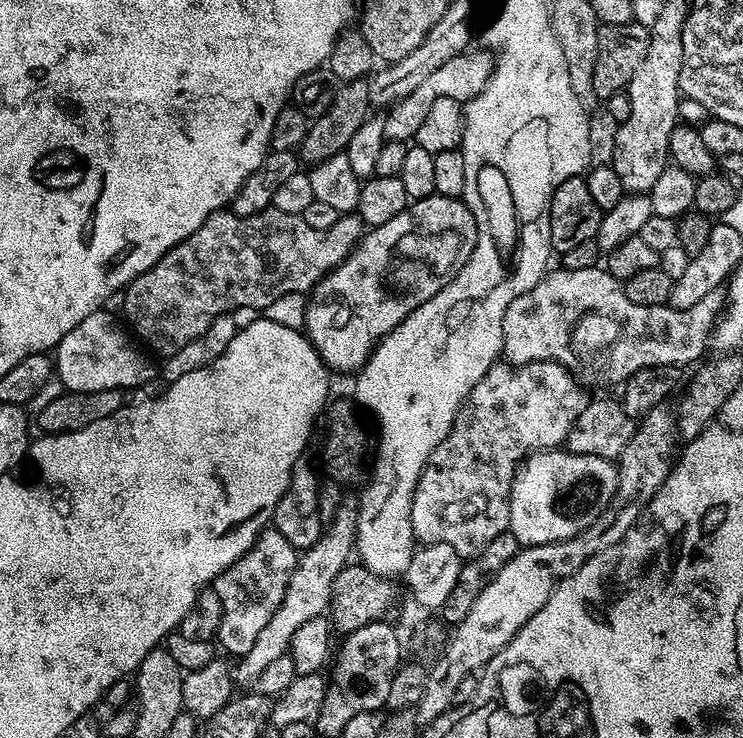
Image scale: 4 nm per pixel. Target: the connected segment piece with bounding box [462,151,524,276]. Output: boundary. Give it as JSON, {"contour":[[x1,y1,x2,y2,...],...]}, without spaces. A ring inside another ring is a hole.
{"contour":[[463,151,466,162,466,186,464,187,463,201,471,213,476,212,476,204,472,200,480,200,484,208,484,220,477,224,488,224,492,232,492,248,496,248,496,256,500,256,500,268,504,268,504,276,512,276,512,268,520,264,520,248,524,248,524,220,520,220,520,204,516,204,516,192,512,192,512,180,508,180,508,172,504,168,492,167,492,160,488,156,480,156,480,152],[484,171,484,178,478,180,478,173]]}

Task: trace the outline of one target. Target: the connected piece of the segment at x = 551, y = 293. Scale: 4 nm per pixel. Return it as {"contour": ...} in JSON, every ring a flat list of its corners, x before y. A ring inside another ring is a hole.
{"contour":[[560,266,557,267,557,272,545,271,535,286,526,290,526,294,514,298,510,306,506,306,506,314,502,318,502,356,513,366,539,360,553,360,555,364,567,368,584,386,600,384,603,380,620,386,635,372,650,366,685,366,684,364,692,363,695,365,701,359,699,356,703,354,704,348,706,352,709,347,712,330,716,327,720,313,724,311,725,303,725,289,718,287,689,308,673,308,668,304,638,306,630,302,630,298,626,298,621,281,616,280,603,267,570,270]]}

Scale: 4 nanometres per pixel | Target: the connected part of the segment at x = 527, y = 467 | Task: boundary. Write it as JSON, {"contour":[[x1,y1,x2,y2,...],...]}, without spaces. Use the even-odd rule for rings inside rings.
{"contour":[[537,450,516,469,508,526,522,546,562,542,582,534,608,509,618,486,617,465,606,458,567,450]]}

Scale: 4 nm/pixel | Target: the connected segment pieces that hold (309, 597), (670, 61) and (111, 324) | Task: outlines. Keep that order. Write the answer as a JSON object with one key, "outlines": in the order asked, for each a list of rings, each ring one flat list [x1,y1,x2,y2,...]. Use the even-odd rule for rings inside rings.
{"outlines":[[[341,503,338,514,334,514,334,518,327,521,318,542,314,542,314,546,299,553,296,569,294,574,290,574,290,582,286,586,286,594,278,610,274,610,270,622,266,622,266,627,259,632,252,649,239,659,238,666,235,665,234,680,239,687,240,685,246,686,245,688,255,687,259,675,267,666,270,666,275,659,287,655,294,634,303,625,310,623,314,618,323,617,329,611,334,578,338,578,340,571,348,567,354,556,357,511,355,503]],[[666,8,649,28,647,54,626,89,630,100,630,118,615,130,610,165,618,174,624,190,630,194,651,191,670,160,669,138,679,123,680,78,682,68,682,30,687,11]],[[103,310,95,312,90,318,82,318,82,322,78,322,78,326,74,326,74,330,56,345,54,372,58,380,60,376,67,391,131,390,153,379,151,362,132,345,133,337,123,327,120,329,116,322,115,315]]]}

